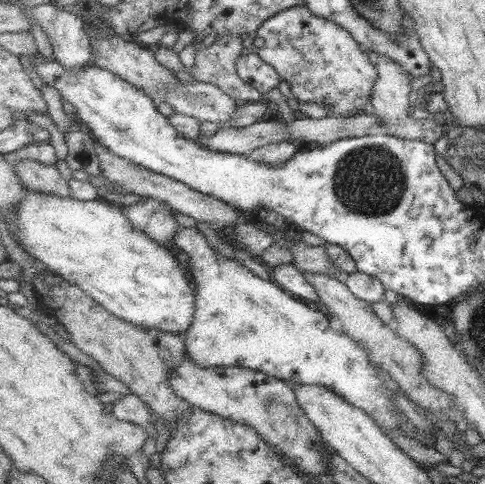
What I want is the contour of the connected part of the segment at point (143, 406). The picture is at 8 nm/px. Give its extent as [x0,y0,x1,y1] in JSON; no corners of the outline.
[112,393,158,440]

